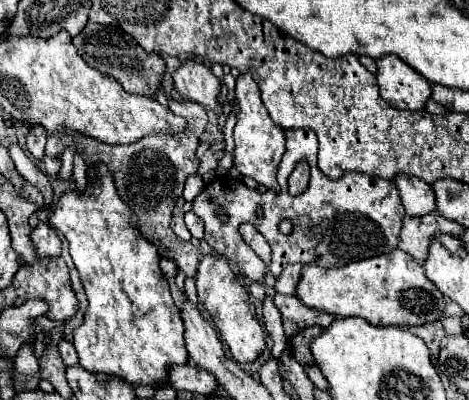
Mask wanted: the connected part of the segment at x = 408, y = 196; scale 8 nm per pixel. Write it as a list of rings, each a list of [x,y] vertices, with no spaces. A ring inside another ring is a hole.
[[[395,177],[393,183],[397,185],[407,215],[423,217],[435,211],[435,195],[431,191],[431,185],[417,181],[417,177]]]

